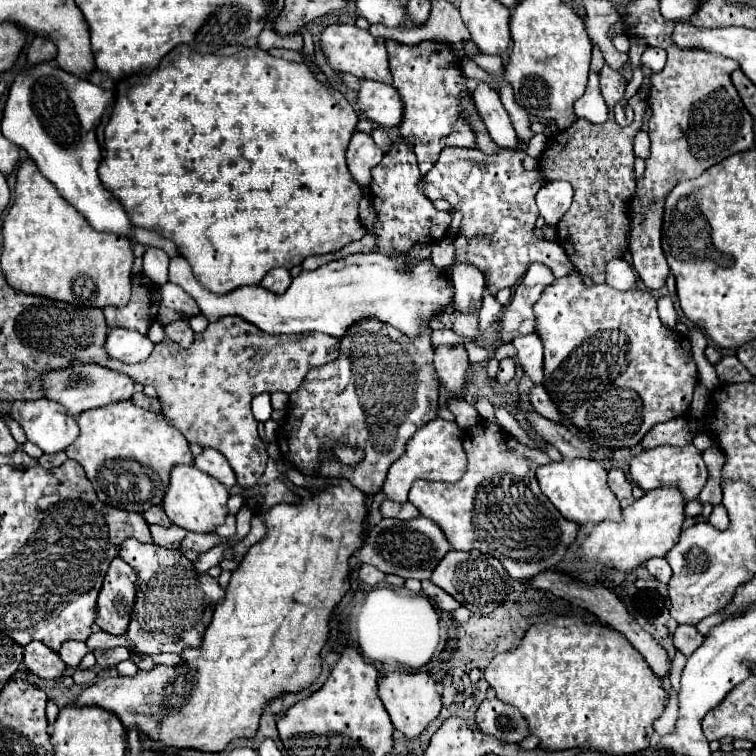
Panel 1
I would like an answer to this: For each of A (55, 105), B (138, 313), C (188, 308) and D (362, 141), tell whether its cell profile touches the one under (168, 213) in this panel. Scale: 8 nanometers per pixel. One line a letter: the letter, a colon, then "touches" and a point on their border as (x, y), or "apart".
A: touches (112, 192)
B: apart
C: apart
D: touches (347, 164)

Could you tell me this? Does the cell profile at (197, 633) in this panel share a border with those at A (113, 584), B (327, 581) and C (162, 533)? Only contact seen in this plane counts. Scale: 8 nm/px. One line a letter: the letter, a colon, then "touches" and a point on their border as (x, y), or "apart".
A: touches (135, 589)
B: touches (206, 626)
C: touches (162, 546)

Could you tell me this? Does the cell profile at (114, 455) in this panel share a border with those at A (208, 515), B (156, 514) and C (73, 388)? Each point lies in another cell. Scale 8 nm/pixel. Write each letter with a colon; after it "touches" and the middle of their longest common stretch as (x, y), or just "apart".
A: touches (169, 478)
B: touches (150, 507)
C: touches (103, 405)

